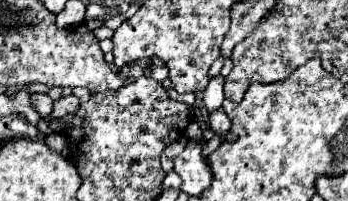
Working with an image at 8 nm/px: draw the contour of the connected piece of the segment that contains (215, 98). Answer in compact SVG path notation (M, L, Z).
M217 75L209 81L207 89L203 91L203 101L209 111L215 111L223 103L223 75Z

